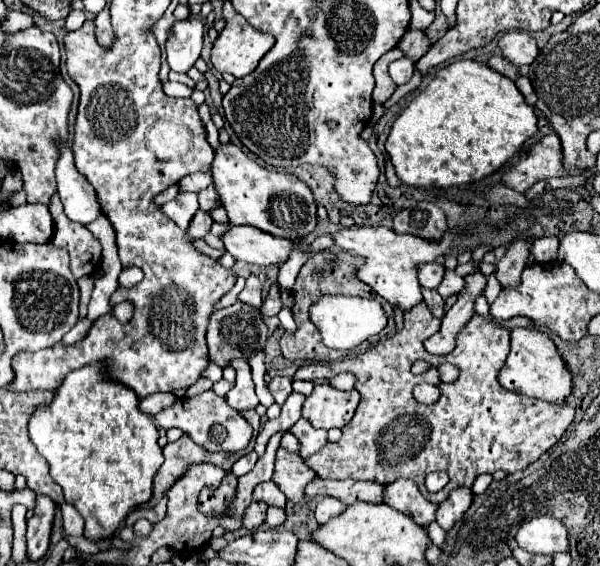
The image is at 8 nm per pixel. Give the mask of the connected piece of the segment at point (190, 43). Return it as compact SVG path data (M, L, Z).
M189 16L187 20L175 22L165 44L165 54L171 70L185 74L203 48L203 20Z

